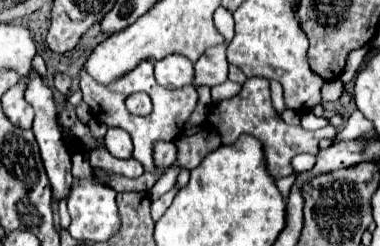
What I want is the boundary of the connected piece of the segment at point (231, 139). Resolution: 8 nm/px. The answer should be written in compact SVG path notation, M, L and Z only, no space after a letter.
M248 78L234 98L222 100L212 106L212 110L206 116L206 126L210 130L216 130L222 138L222 144L234 144L242 134L254 136L262 142L264 146L264 162L272 178L284 178L290 176L294 170L290 166L290 160L300 154L300 152L310 152L316 154L318 142L322 138L332 138L336 136L336 130L332 126L326 126L316 132L308 132L302 126L288 126L276 114L272 102L270 102L270 80L266 78Z

